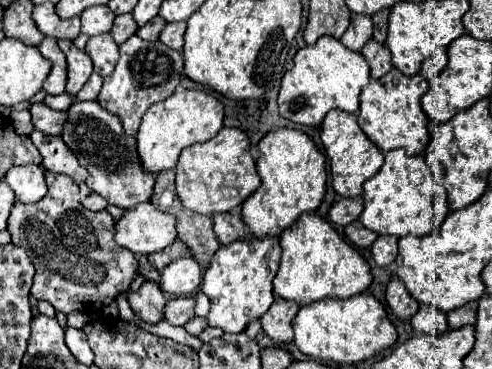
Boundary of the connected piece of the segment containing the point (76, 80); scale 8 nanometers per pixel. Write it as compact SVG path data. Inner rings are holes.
M59 40L59 48L63 50L67 58L67 68L69 68L69 80L67 80L67 92L77 94L83 84L89 80L93 72L93 62L87 56L85 50L79 50L71 40Z

